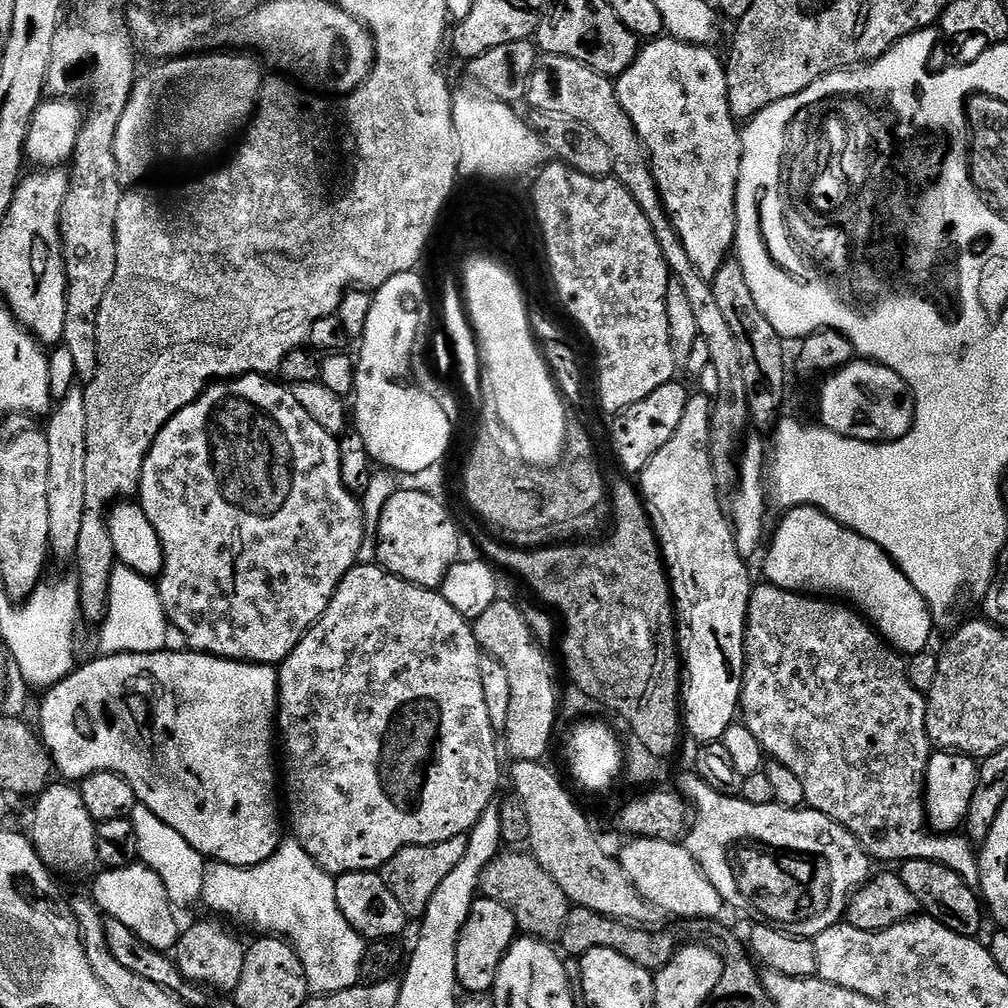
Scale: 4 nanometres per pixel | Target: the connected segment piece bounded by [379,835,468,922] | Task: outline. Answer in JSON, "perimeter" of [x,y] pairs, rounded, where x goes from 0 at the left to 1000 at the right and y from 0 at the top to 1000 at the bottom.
{"perimeter":[[[463,828],[442,831],[442,835],[434,837],[412,837],[391,847],[391,851],[387,851],[387,855],[383,855],[381,860],[376,862],[377,870],[383,875],[387,887],[395,891],[406,914],[420,913],[423,899],[427,899],[427,891],[431,891],[435,879],[438,879],[438,874],[444,870],[446,863],[450,863],[450,859],[458,855],[458,847],[462,847],[463,838]]]}

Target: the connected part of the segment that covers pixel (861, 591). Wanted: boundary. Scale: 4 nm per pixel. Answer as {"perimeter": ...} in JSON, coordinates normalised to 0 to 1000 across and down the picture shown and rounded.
{"perimeter":[[[783,504],[777,511],[761,541],[757,571],[761,578],[781,587],[844,597],[848,606],[898,652],[922,642],[921,634],[927,622],[925,604],[915,589],[907,585],[903,573],[895,569],[892,562],[872,542],[811,504]]]}

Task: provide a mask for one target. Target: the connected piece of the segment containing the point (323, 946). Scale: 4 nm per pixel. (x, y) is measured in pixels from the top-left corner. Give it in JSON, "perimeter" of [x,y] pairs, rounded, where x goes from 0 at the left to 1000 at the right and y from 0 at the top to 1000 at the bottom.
{"perimeter":[[[283,832],[272,848],[264,851],[264,855],[253,857],[251,861],[233,861],[224,855],[206,853],[200,867],[198,893],[210,905],[219,905],[222,909],[231,909],[234,913],[251,917],[255,926],[269,927],[285,933],[304,962],[306,979],[311,985],[338,984],[358,975],[357,959],[363,934],[350,923],[347,915],[343,915],[339,903],[335,903],[332,872],[314,859],[313,853],[308,851],[304,843],[300,843],[294,832]]]}

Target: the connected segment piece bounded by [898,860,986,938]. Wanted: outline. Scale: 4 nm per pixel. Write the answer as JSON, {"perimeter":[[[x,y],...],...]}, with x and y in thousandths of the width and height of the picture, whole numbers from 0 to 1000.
{"perimeter":[[[899,853],[892,858],[891,868],[895,871],[895,875],[899,875],[899,883],[903,883],[907,891],[911,891],[914,902],[931,915],[935,915],[935,919],[946,923],[946,927],[965,931],[973,928],[972,916],[975,915],[976,909],[978,913],[973,890],[969,882],[950,867],[946,867],[942,859],[922,853]]]}

